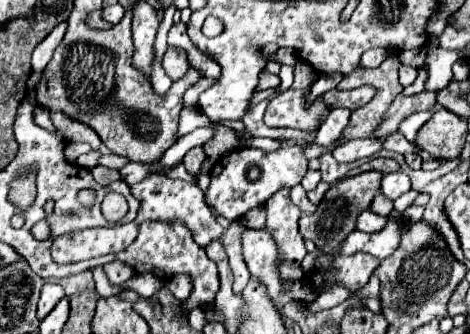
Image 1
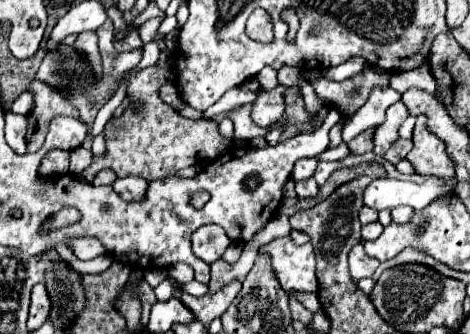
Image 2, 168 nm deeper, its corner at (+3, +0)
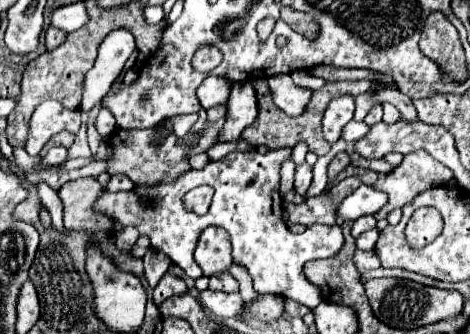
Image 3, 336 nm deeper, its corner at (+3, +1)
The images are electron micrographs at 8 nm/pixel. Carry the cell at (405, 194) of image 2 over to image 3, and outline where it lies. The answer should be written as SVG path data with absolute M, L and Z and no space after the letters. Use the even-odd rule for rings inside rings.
M360 185L354 193L350 193L336 211L336 225L342 227L344 223L354 223L362 215L372 215L380 211L388 201L388 195L376 191L368 185Z

